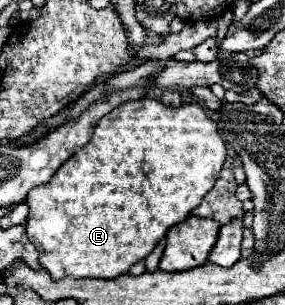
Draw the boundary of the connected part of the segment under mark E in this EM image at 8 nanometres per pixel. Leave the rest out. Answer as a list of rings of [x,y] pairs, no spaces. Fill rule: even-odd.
[[[142,98],[142,100],[120,104],[118,108],[114,108],[108,116],[104,116],[98,122],[90,142],[84,148],[80,148],[78,154],[74,154],[70,160],[66,160],[58,168],[58,172],[50,178],[48,184],[40,184],[40,186],[32,188],[28,198],[26,198],[26,204],[30,208],[30,214],[28,214],[28,220],[26,220],[26,232],[30,236],[30,242],[40,252],[42,268],[46,268],[54,280],[60,280],[64,276],[72,276],[72,278],[106,278],[106,280],[110,280],[110,278],[118,278],[120,274],[126,274],[132,264],[144,260],[154,250],[154,246],[158,244],[158,240],[164,238],[164,234],[166,234],[166,230],[170,226],[174,226],[174,224],[178,224],[178,222],[182,222],[184,218],[190,216],[190,212],[212,190],[214,182],[218,180],[218,174],[222,170],[224,160],[226,160],[224,140],[222,140],[222,136],[218,132],[216,122],[210,120],[210,116],[206,114],[202,104],[188,102],[188,104],[182,104],[182,106],[174,108],[174,106],[164,106],[156,98]]]

